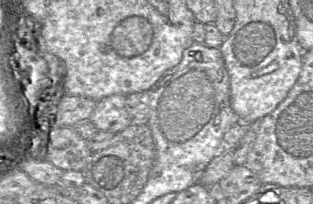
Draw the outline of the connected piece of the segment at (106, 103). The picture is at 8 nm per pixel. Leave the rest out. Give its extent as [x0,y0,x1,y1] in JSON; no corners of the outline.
[90,94,130,133]

